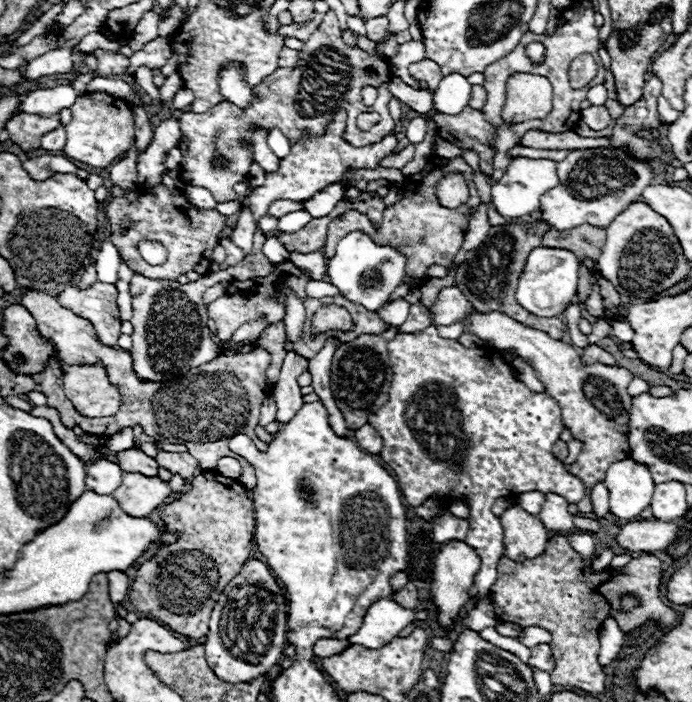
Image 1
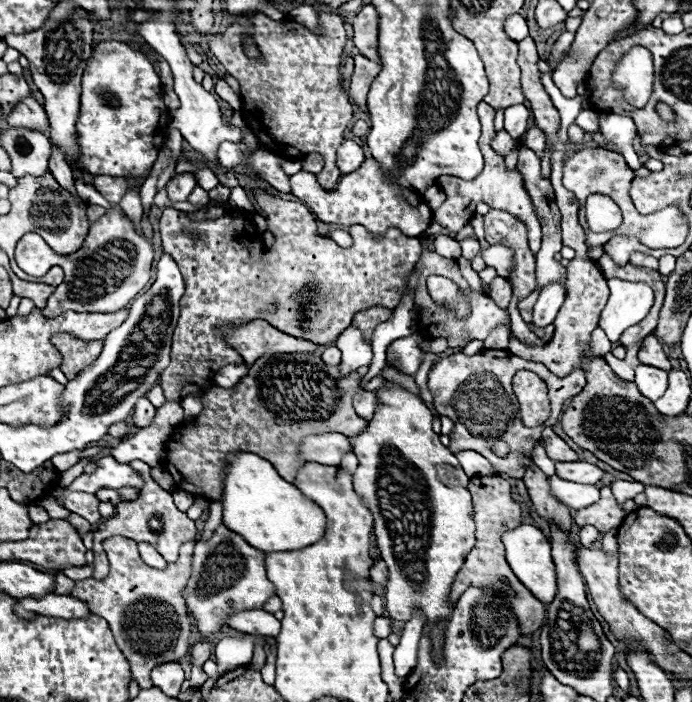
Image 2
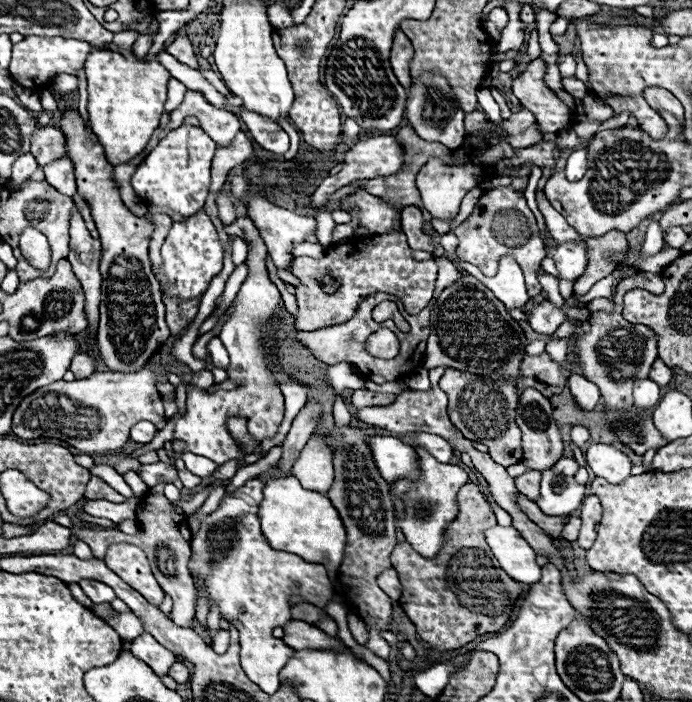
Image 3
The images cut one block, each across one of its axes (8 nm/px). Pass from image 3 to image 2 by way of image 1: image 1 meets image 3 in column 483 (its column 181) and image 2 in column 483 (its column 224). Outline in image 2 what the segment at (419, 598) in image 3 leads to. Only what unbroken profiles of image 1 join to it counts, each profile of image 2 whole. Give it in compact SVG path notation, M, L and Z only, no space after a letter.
M476 476L470 480L468 490L472 494L474 500L474 522L476 522L476 546L472 548L472 552L466 556L464 566L460 568L460 572L456 574L454 586L452 586L452 596L450 600L458 600L460 594L468 588L468 586L490 586L494 592L500 592L502 598L512 606L520 630L522 634L532 634L536 632L544 620L546 620L546 608L538 600L532 596L532 592L522 586L522 582L516 578L516 574L512 574L506 556L504 556L504 542L502 542L502 534L504 530L512 530L512 526L518 526L522 520L522 508L516 500L512 500L510 496L510 482L506 478L484 478L484 476Z

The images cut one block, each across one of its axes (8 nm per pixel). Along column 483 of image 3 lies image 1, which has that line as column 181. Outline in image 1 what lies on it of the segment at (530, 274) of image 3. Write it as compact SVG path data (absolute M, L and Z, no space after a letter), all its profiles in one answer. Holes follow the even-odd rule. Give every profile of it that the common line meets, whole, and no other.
M158 186L154 190L142 192L136 202L128 202L124 196L114 198L106 206L106 216L112 226L112 244L120 248L122 258L134 272L142 272L150 278L178 278L190 270L198 274L208 274L210 268L210 254L220 242L218 232L224 226L224 216L216 210L204 210L192 206L184 196L174 196L166 186ZM130 218L130 228L122 234L122 220ZM154 240L160 242L168 250L168 260L162 266L150 266L138 254L138 242Z

